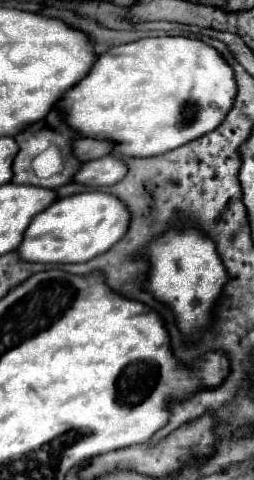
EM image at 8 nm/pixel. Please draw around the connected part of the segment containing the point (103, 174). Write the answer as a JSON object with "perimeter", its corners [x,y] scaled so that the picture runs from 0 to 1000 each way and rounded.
{"perimeter":[[[417,323],[402,331],[323,340],[323,348],[299,360],[307,365],[283,369],[291,381],[346,390],[425,390],[465,381],[480,365],[496,365],[496,344],[480,340],[480,331],[449,323]]]}

